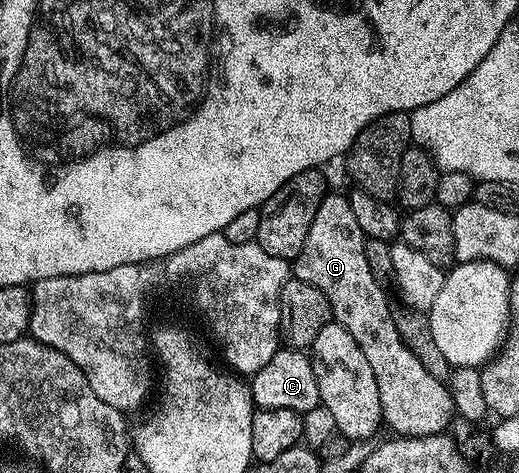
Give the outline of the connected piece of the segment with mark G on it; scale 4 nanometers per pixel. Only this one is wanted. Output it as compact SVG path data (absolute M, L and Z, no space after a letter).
M330 191L319 202L319 211L311 221L311 230L307 230L307 242L303 242L303 250L296 260L292 261L291 272L298 280L314 284L330 300L332 319L341 324L359 342L359 350L363 350L371 370L375 373L375 382L379 386L379 402L381 418L386 425L394 428L398 437L407 436L440 436L452 420L455 420L453 396L442 381L431 378L427 370L423 370L423 362L407 350L403 338L399 338L399 330L395 330L393 321L394 309L389 308L389 300L381 289L382 281L376 272L371 270L365 253L366 237L359 230L359 222L355 222L355 213L351 211L348 195Z

